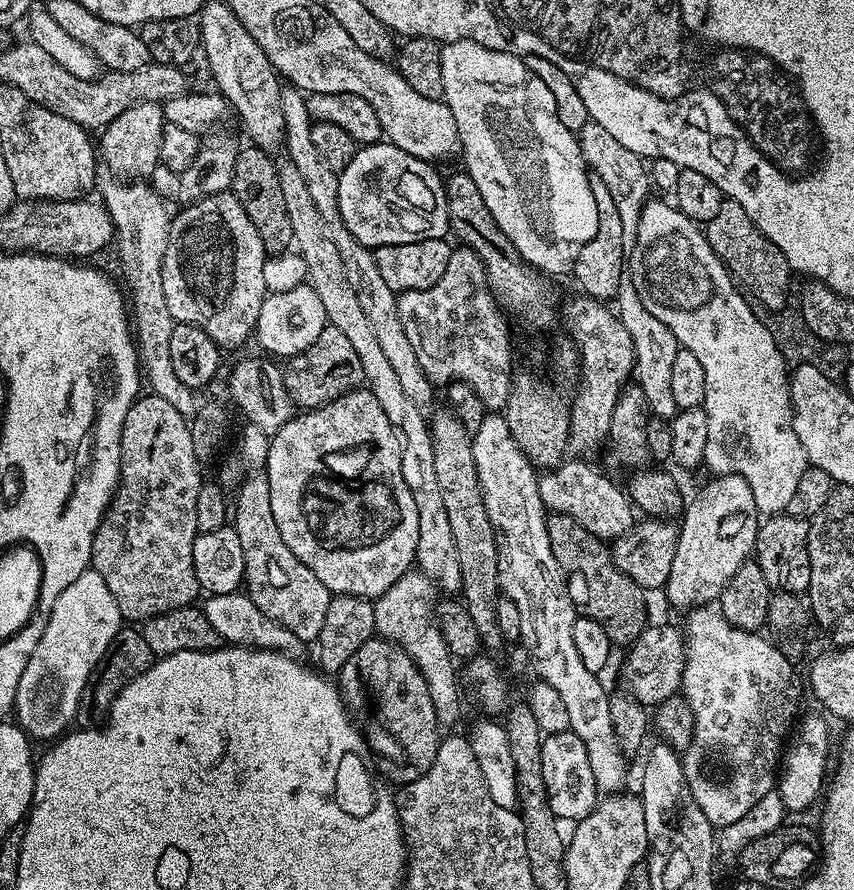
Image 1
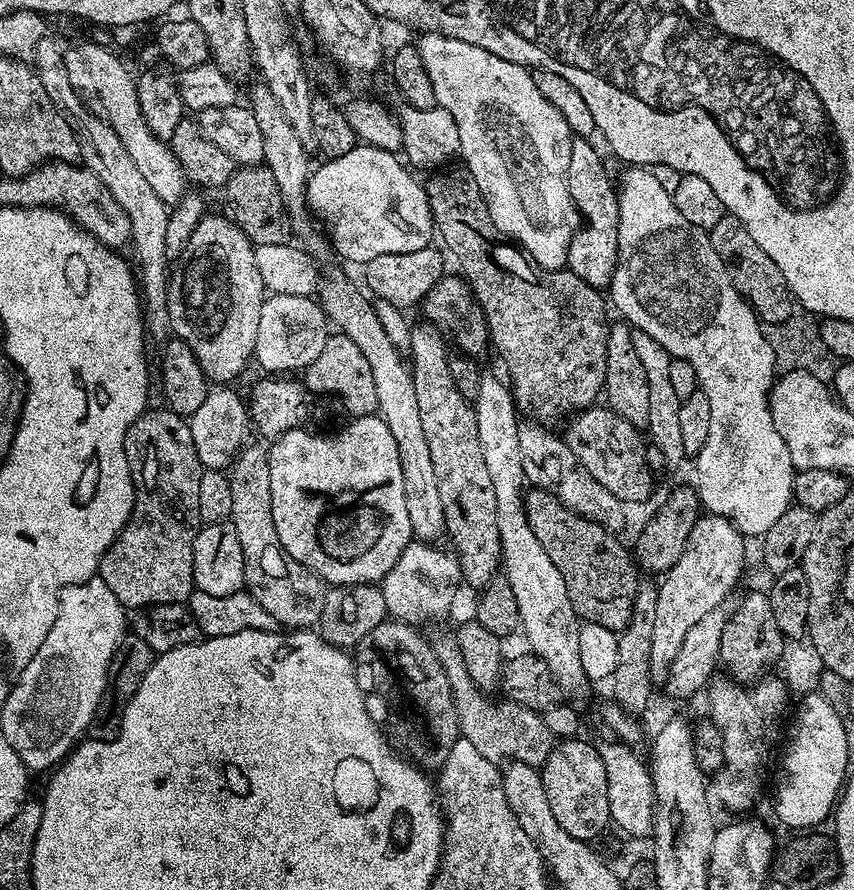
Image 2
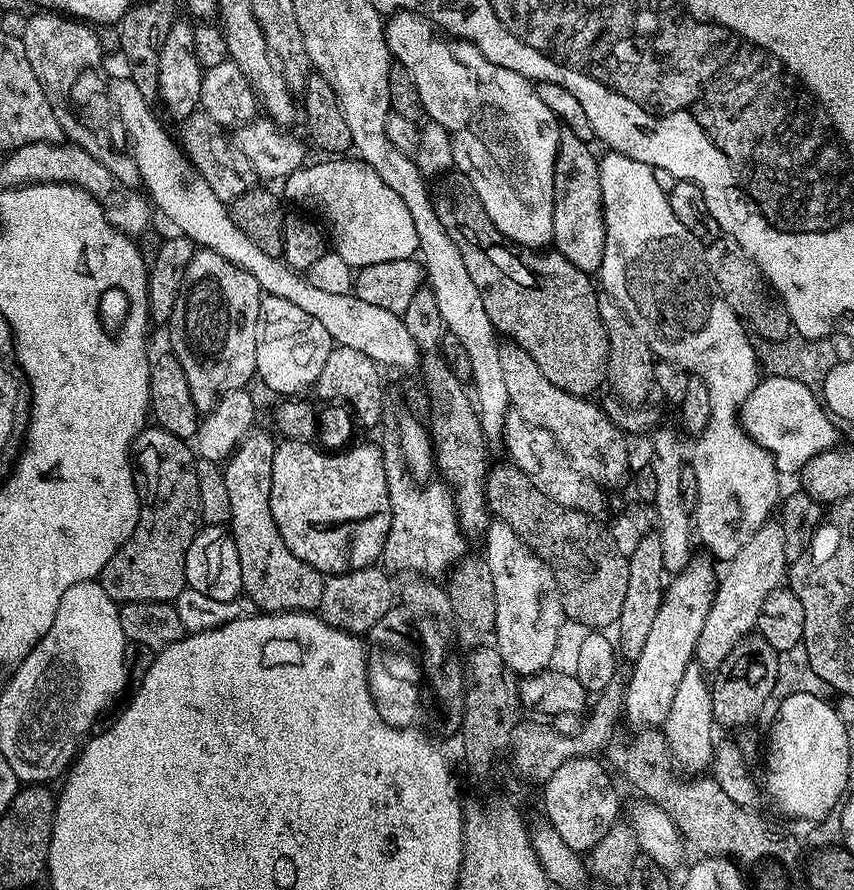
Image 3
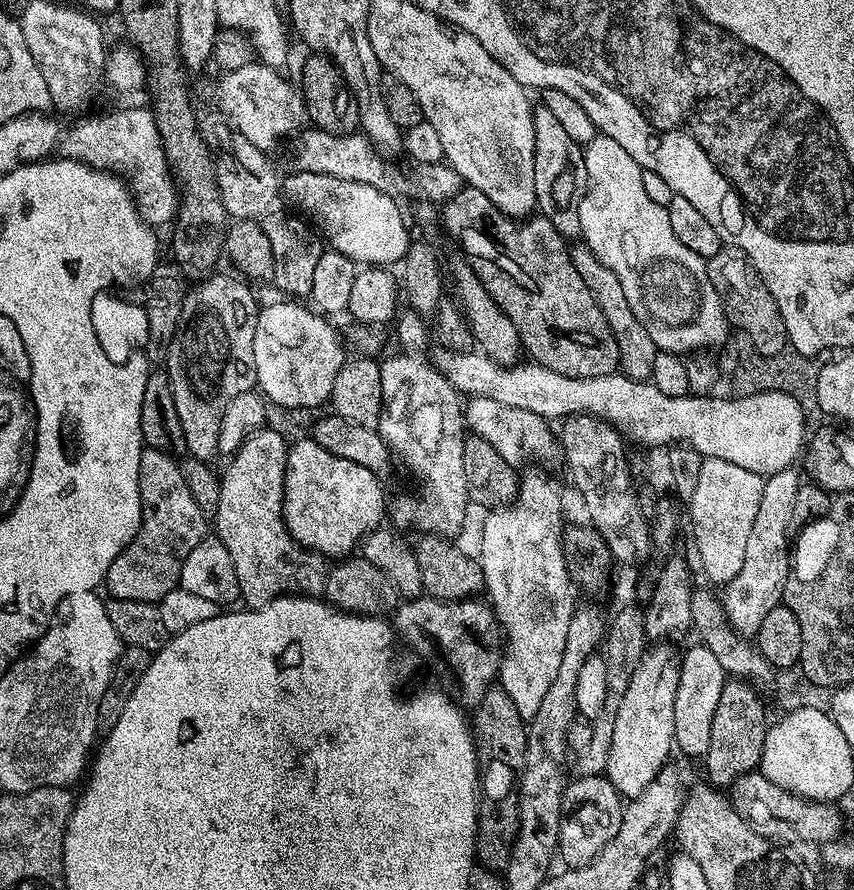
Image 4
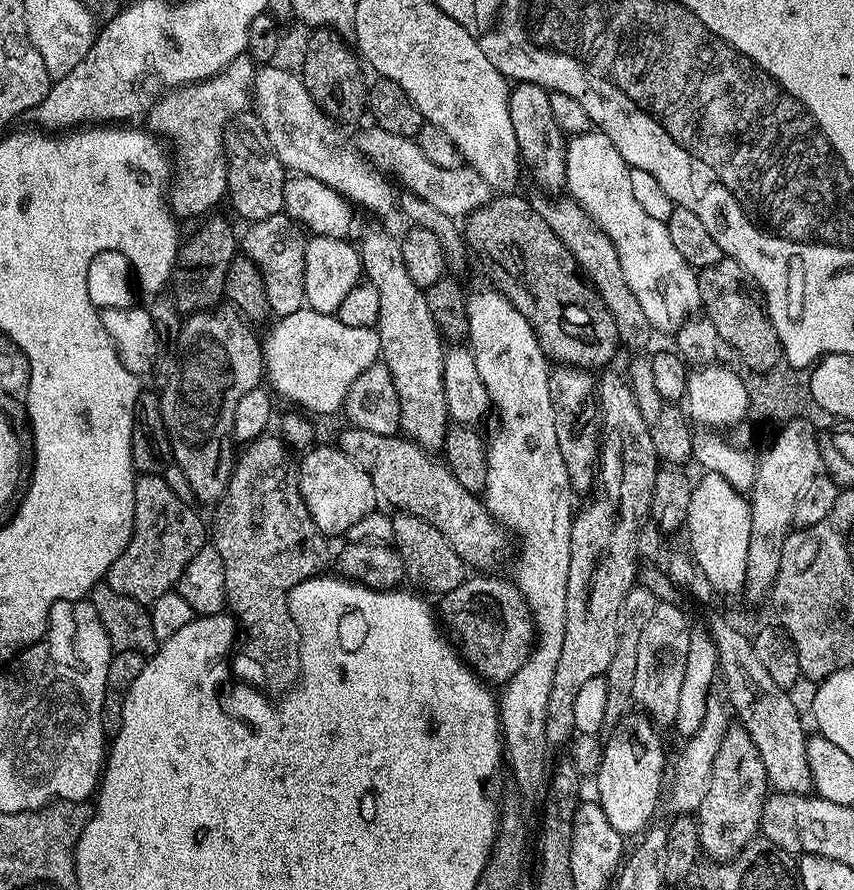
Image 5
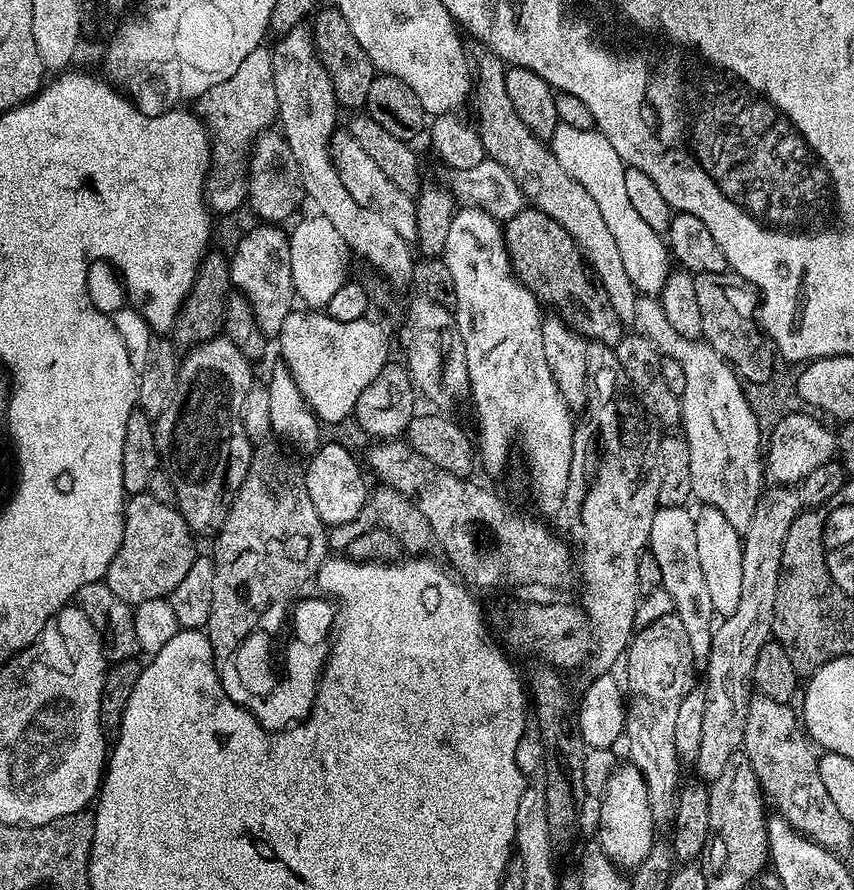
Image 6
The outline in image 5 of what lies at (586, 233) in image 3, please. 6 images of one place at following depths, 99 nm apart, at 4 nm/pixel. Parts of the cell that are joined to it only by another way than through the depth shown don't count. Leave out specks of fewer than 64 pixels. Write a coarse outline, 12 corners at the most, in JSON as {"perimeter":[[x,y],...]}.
{"perimeter":[[517,83],[508,109],[525,169],[566,188],[566,133],[549,91]]}

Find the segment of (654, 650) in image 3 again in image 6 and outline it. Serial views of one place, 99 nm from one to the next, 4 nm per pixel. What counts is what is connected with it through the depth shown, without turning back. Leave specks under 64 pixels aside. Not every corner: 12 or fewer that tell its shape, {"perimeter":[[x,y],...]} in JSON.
{"perimeter":[[631,762],[610,774],[598,846],[635,870],[657,839],[646,782]]}

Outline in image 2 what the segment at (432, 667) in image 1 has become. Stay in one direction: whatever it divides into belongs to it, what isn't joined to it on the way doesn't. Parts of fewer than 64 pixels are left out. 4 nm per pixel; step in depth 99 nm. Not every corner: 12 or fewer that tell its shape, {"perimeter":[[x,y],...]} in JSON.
{"perimeter":[[432,542],[400,552],[382,583],[388,616],[440,620],[460,563]]}

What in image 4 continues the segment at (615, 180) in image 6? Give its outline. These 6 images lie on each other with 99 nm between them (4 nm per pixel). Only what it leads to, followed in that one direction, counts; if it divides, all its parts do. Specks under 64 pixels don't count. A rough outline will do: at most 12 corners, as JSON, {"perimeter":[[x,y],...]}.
{"perimeter":[[614,138],[583,145],[583,243],[659,351],[730,340],[682,246]]}

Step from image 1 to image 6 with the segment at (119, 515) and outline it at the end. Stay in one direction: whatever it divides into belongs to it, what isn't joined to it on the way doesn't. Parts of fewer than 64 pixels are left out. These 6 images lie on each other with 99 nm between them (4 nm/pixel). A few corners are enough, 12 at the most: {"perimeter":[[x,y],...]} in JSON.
{"perimeter":[[127,497],[106,582],[130,605],[171,597],[198,549],[179,508]]}

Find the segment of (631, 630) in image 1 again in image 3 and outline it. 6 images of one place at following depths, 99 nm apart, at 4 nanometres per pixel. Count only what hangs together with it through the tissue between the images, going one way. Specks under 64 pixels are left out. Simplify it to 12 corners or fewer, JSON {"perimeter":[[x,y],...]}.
{"perimeter":[[493,463],[489,513],[550,566],[569,621],[608,630],[630,579],[607,527]]}

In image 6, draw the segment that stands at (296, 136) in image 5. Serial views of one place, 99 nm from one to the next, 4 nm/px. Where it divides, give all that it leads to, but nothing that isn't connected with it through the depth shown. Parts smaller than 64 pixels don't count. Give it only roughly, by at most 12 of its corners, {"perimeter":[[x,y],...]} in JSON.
{"perimeter":[[348,130],[330,151],[354,202],[415,241],[416,202]]}

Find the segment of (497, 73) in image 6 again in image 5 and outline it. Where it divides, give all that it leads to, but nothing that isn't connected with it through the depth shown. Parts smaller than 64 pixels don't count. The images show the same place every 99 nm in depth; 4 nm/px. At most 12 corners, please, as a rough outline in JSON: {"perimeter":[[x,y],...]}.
{"perimeter":[[572,197],[532,205],[606,302],[621,345],[654,329],[617,248]]}

